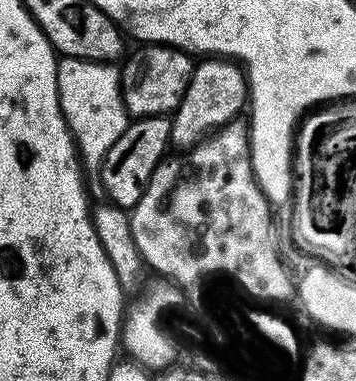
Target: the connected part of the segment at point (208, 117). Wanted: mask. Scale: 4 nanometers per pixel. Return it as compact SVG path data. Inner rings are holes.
M204 57L194 63L194 70L179 107L170 115L170 145L190 148L201 139L220 130L226 122L234 121L249 102L247 75L238 62L229 58Z

